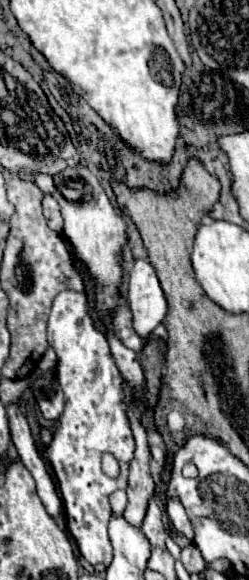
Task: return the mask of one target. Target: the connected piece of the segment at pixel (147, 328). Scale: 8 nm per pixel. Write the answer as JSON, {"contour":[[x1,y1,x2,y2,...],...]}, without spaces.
{"contour":[[136,260,130,272,128,304,132,310,132,326,142,338,148,338,166,316,166,298,148,260]]}

